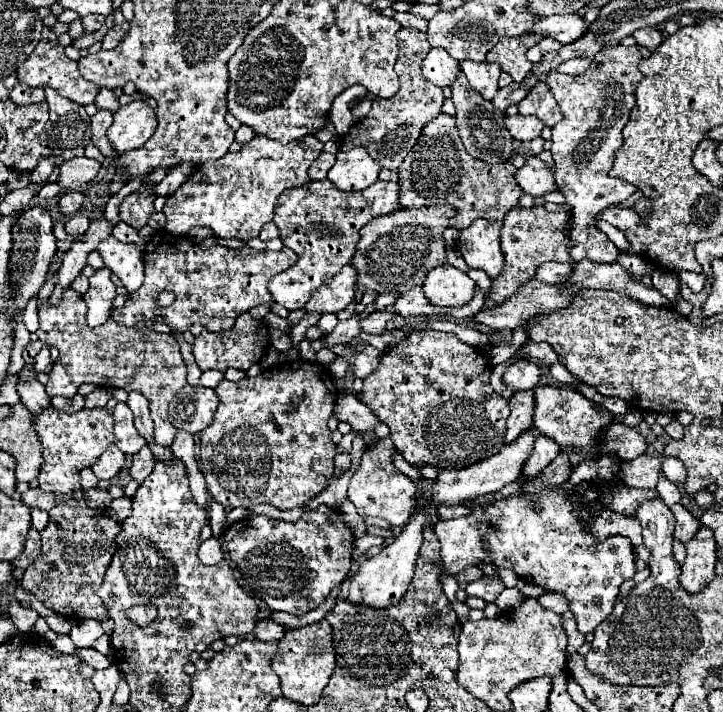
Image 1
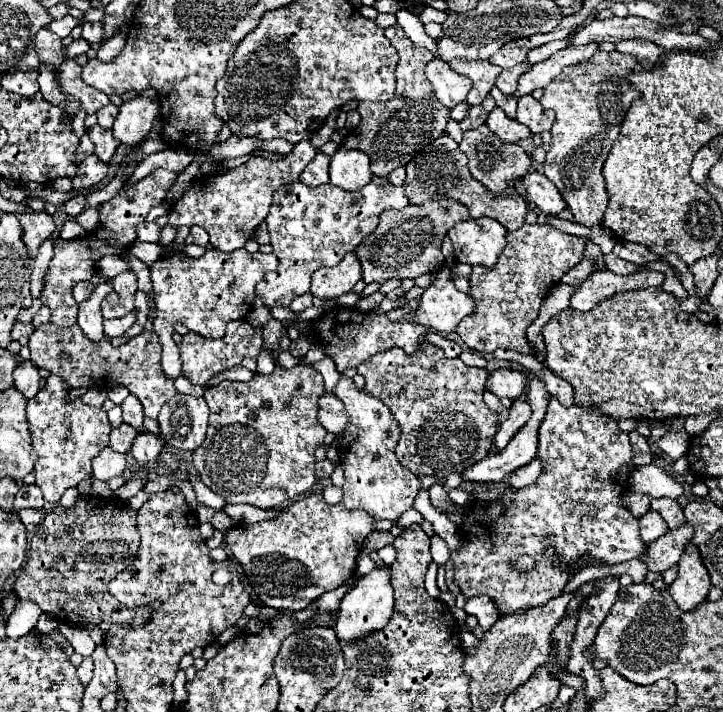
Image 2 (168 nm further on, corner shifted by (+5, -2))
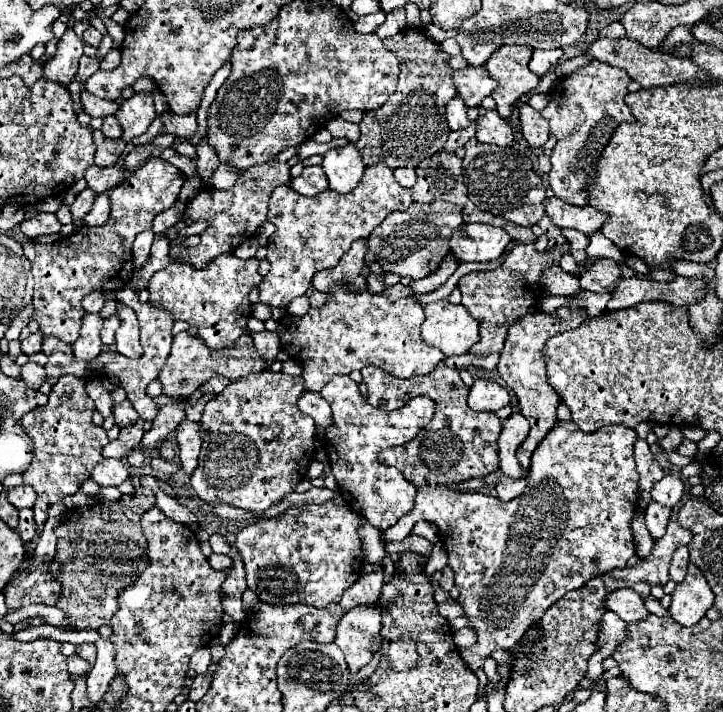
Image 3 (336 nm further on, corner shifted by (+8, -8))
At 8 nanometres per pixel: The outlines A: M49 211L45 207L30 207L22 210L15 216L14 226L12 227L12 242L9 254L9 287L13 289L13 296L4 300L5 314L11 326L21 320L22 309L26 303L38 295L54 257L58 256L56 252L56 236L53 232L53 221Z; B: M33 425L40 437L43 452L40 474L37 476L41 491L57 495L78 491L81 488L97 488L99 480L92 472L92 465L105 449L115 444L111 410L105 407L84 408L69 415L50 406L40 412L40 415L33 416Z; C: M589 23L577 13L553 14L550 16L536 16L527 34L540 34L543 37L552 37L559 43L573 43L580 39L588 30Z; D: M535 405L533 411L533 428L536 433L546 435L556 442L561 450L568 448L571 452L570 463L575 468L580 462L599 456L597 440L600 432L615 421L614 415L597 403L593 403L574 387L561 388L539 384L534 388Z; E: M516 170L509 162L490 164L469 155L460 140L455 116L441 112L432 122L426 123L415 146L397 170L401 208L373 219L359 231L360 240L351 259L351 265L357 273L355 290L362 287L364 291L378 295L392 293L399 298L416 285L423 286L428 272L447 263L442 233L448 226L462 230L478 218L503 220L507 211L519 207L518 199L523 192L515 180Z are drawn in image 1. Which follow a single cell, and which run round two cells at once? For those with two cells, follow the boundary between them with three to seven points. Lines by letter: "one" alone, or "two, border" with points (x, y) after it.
A: one
B: two, border (90, 468), (85, 466), (79, 472), (81, 487)
C: one
D: one
E: two, border (401, 208), (430, 204), (450, 204), (454, 208), (454, 214), (448, 222), (449, 225)

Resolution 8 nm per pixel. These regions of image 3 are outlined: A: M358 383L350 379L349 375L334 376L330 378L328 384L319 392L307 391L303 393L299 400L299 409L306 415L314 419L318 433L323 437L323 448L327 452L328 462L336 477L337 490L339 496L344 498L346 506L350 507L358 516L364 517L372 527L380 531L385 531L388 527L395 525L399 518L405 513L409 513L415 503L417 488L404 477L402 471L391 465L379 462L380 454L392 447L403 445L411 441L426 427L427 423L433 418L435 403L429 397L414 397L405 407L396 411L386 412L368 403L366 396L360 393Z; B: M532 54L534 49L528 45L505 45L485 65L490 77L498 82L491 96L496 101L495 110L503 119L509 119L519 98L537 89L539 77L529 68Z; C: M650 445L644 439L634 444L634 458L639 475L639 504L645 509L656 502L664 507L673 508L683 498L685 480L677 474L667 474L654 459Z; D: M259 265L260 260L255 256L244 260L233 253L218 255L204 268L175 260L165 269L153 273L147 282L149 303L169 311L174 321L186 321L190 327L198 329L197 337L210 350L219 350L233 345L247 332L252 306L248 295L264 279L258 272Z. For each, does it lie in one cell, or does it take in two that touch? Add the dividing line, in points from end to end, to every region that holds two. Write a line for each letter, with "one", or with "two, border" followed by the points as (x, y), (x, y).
A: two, border (319, 392), (329, 405), (333, 419), (332, 425), (323, 436)
B: one
C: two, border (666, 473), (649, 490), (650, 498), (653, 501)
D: one

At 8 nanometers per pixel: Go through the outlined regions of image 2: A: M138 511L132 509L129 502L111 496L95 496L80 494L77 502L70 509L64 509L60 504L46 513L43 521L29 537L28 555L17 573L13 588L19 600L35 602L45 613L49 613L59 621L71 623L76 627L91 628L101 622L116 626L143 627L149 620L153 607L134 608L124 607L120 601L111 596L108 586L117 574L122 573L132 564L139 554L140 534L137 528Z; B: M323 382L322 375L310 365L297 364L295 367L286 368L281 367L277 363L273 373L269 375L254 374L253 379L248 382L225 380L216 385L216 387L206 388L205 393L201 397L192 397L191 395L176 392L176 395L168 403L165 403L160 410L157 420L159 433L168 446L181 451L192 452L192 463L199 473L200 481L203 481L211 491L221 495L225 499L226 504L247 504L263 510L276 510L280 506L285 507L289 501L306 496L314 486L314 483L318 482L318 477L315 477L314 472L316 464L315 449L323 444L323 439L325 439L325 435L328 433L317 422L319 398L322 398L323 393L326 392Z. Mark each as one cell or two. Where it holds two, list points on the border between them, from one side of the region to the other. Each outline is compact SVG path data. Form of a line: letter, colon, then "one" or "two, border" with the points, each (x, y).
A: one
B: two, border (202, 396), (208, 409), (207, 428), (202, 442), (192, 452)

